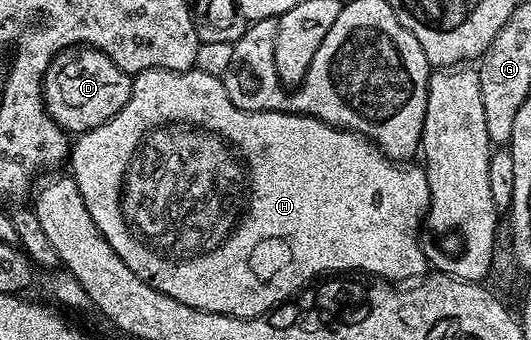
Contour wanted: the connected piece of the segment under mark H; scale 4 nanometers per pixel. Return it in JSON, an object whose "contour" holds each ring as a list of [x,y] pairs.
{"contour":[[[193,67],[188,72],[173,72],[167,68],[147,68],[146,71],[137,73],[133,77],[133,81],[132,94],[125,106],[108,122],[81,133],[73,141],[68,157],[68,165],[70,164],[71,169],[69,168],[69,171],[72,173],[76,186],[84,198],[84,206],[88,210],[88,214],[92,214],[92,222],[96,222],[96,226],[100,226],[100,234],[104,234],[104,238],[108,238],[108,246],[112,246],[112,250],[116,250],[116,254],[120,254],[120,258],[124,258],[128,270],[132,270],[140,279],[148,282],[148,286],[168,294],[168,298],[176,298],[176,302],[184,302],[184,306],[192,306],[196,310],[208,310],[216,314],[228,314],[229,316],[249,320],[252,316],[265,316],[267,312],[277,308],[279,304],[289,301],[295,293],[305,289],[311,283],[309,280],[313,276],[318,276],[321,272],[330,272],[326,274],[364,272],[391,282],[414,282],[427,275],[428,252],[425,247],[422,249],[422,244],[418,241],[418,228],[420,232],[426,218],[426,209],[430,198],[430,189],[426,187],[425,167],[418,165],[417,168],[417,163],[414,162],[399,163],[399,161],[392,160],[385,156],[375,144],[371,144],[365,136],[360,136],[357,132],[350,132],[346,128],[334,128],[331,124],[325,124],[323,120],[317,120],[311,116],[301,116],[299,112],[249,112],[248,110],[240,110],[240,106],[232,106],[232,98],[228,98],[228,94],[222,85],[222,77],[201,72],[199,68]]]}

